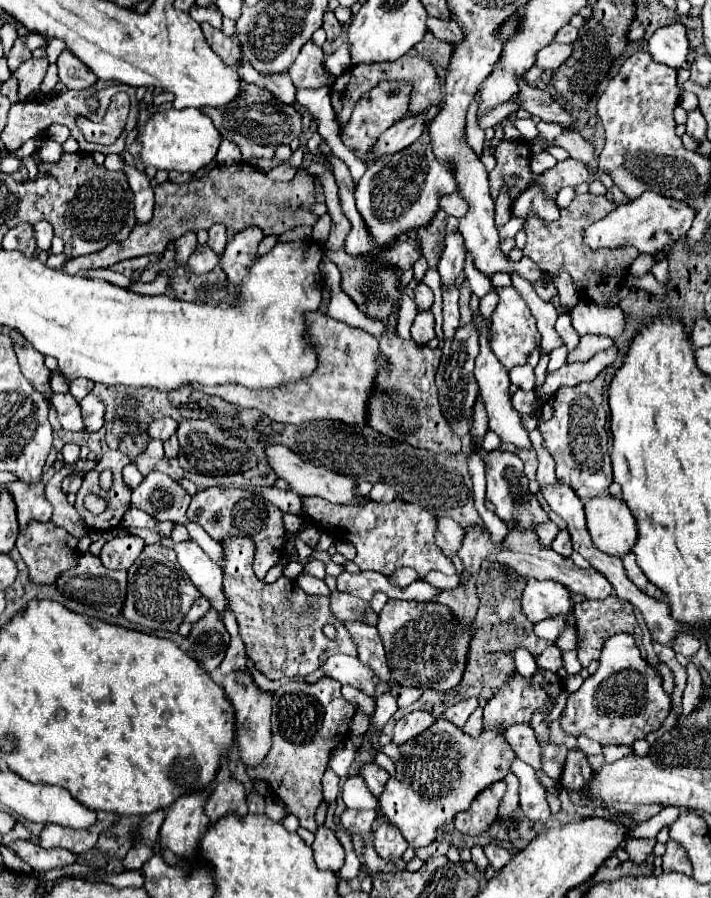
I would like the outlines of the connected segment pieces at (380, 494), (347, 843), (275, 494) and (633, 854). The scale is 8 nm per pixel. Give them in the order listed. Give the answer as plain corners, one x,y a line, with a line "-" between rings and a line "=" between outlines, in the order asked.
375,483
373,489
371,489
371,493
369,493
369,499
371,499
371,501
389,503
389,501
397,499
397,493
395,493
395,489
393,489
391,485
387,485
387,483
=
337,831
335,835
345,850
345,862
339,871
338,877
350,880
360,874
361,864
353,849
353,844
349,835
343,831
=
257,487
257,495
261,495
263,499
267,499
269,503
273,503
275,507
279,507
285,513
295,513
299,517
303,517
301,511
301,497
297,493
291,493
289,489
277,489
277,487
=
627,839
625,851
629,853
629,859
635,863
645,863
645,857
653,851
655,839

